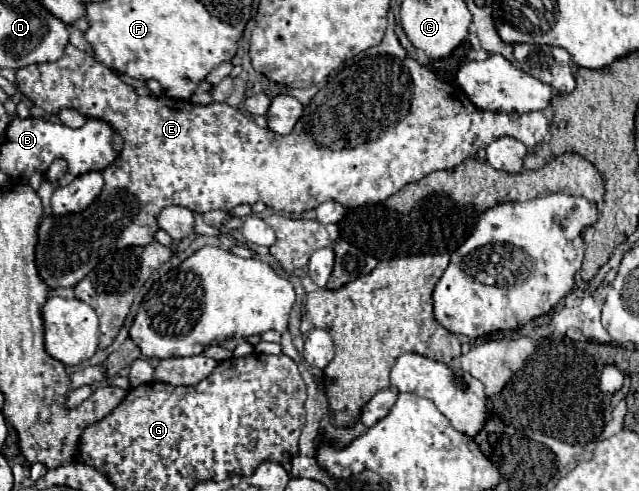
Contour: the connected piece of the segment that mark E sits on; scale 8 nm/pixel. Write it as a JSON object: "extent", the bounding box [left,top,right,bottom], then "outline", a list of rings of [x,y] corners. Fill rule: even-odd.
{"extent":[16,43,550,291],"outline":[[[70,43],[58,61],[26,65],[18,69],[16,79],[16,87],[46,113],[58,113],[62,107],[70,107],[84,117],[102,119],[122,135],[126,145],[116,161],[102,171],[106,185],[90,207],[72,215],[50,215],[40,221],[36,267],[52,291],[74,287],[98,265],[106,249],[150,243],[158,229],[156,217],[168,205],[184,205],[192,211],[208,213],[212,209],[228,211],[240,203],[252,205],[262,201],[274,211],[282,209],[302,215],[332,199],[346,209],[354,209],[366,203],[380,203],[432,171],[452,169],[498,137],[510,135],[526,147],[534,147],[542,143],[550,131],[550,121],[542,111],[524,115],[480,111],[462,89],[440,81],[428,67],[422,67],[414,59],[398,59],[392,55],[362,57],[332,75],[310,105],[304,107],[290,135],[276,135],[270,129],[258,127],[250,117],[232,109],[228,103],[194,105],[170,97],[140,97],[130,85],[122,83],[112,69],[96,63],[86,51]]]}

